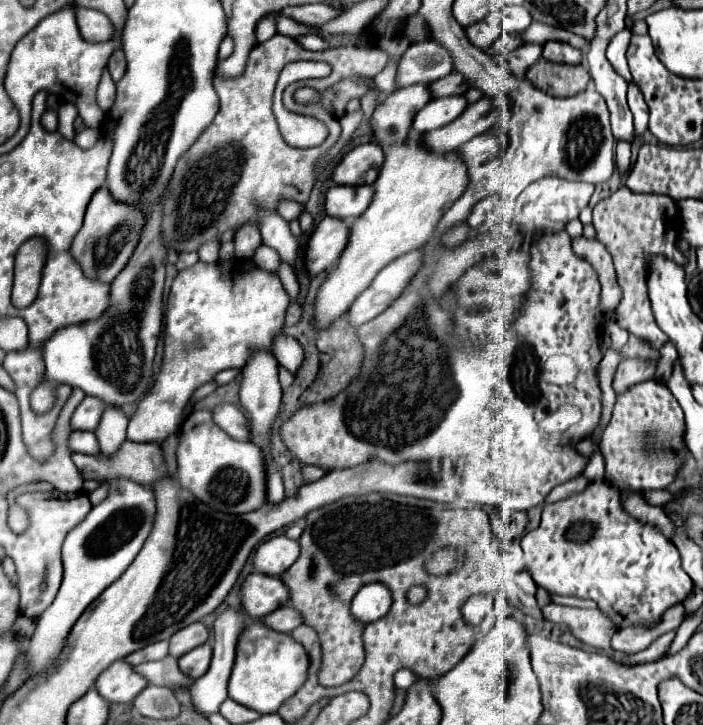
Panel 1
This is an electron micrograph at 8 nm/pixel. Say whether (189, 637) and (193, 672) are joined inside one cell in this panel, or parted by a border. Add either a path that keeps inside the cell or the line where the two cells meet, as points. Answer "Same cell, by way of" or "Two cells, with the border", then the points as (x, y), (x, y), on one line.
Two cells, with the border (178, 659), (183, 654), (193, 650), (193, 648), (209, 642)

